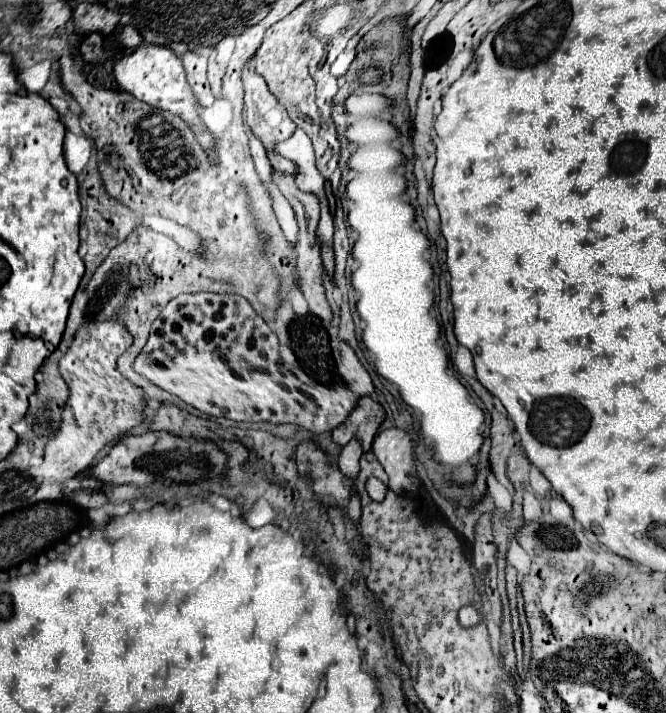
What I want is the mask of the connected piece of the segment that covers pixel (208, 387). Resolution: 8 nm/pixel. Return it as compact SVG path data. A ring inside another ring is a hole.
M192 293L172 299L150 327L150 337L144 349L134 359L134 371L148 379L152 385L172 393L184 403L196 407L202 413L214 417L228 417L234 421L256 421L256 423L294 423L314 433L330 433L342 425L358 399L374 393L374 383L366 367L360 363L356 351L346 343L338 341L334 349L338 377L344 385L326 387L306 377L306 373L294 365L282 361L278 353L278 337L268 323L254 311L254 307L242 295L230 293Z

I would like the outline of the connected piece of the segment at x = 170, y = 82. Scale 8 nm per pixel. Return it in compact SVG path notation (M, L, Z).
M142 43L138 47L134 47L130 55L122 57L116 63L113 75L115 82L120 85L120 89L128 91L130 95L134 95L136 99L140 99L148 105L154 105L158 109L166 109L174 115L180 115L192 127L192 131L198 135L198 101L186 83L182 61L174 51L170 51L168 47L162 47L162 45Z

